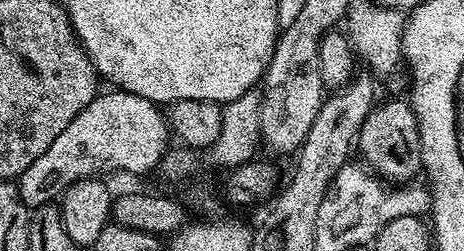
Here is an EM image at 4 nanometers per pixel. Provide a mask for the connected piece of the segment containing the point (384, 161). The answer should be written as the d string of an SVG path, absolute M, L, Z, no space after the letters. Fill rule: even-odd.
M407 99L388 100L385 104L377 103L366 120L362 122L358 137L358 154L359 150L361 158L365 160L361 161L381 180L391 182L396 186L403 186L415 181L419 177L416 175L421 175L422 165L420 162L420 131L411 103Z

